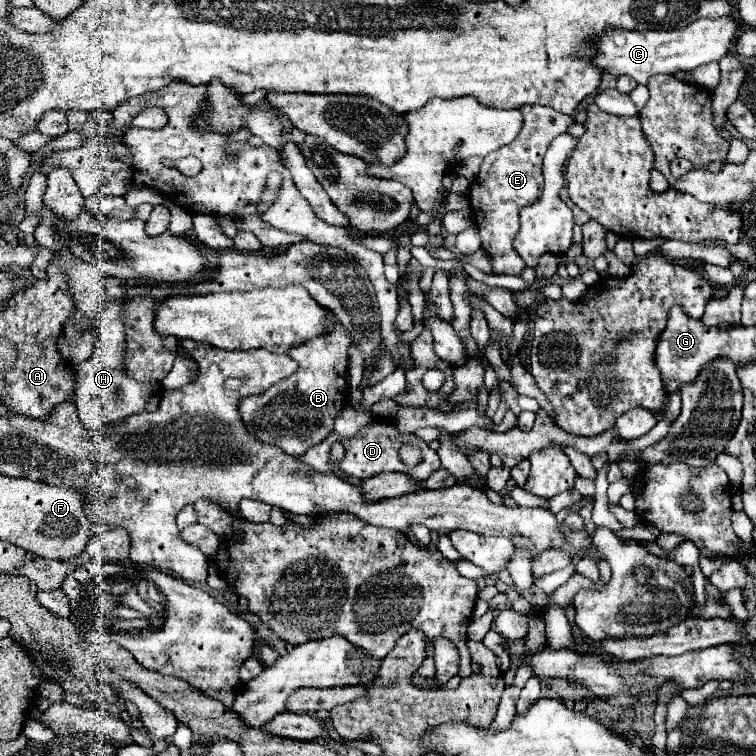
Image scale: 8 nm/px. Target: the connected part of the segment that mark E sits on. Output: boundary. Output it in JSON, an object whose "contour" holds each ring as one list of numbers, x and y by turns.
{"contour":[[522,106,520,110,524,114,524,124,518,138,512,144,484,158,480,174,472,182,468,194,474,222,482,238,480,250,484,250,486,256,490,258,494,274,514,274,514,276,518,276,524,270,522,258,512,248,512,240,520,230,518,214,524,206,534,204,540,198,540,188,544,186,542,160,544,152,548,150,548,144,556,136,566,132,570,124,574,124,572,116,554,112,548,106]]}

